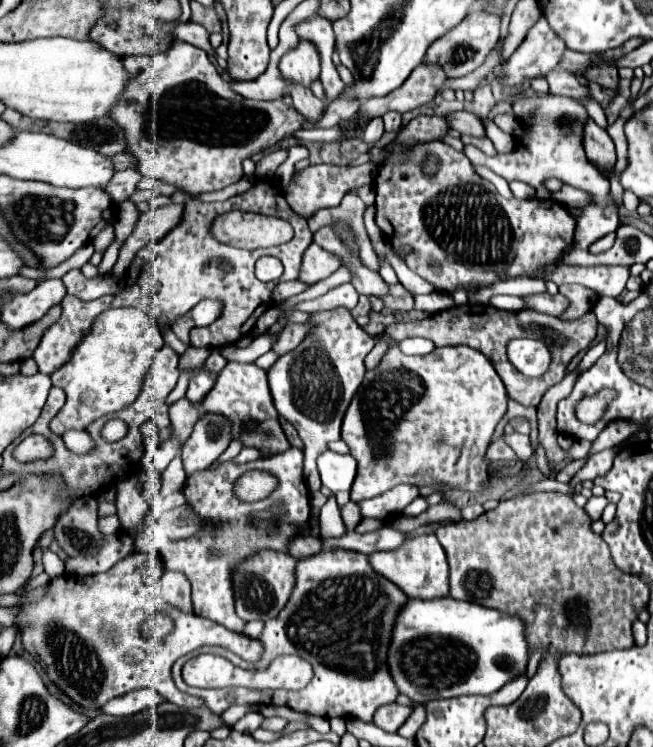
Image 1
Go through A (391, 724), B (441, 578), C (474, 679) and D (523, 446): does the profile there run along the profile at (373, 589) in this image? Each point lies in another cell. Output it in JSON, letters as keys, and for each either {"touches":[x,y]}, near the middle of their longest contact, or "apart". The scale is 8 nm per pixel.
{"A":{"touches":[381,706]},"B":{"touches":[386,577]},"C":{"touches":[387,649]},"D":"apart"}

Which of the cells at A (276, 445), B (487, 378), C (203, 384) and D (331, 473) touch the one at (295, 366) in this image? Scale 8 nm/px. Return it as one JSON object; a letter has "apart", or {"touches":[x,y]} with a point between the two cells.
{"A":{"touches":[270,395]},"B":{"touches":[350,404]},"C":"apart","D":{"touches":[317,467]}}

